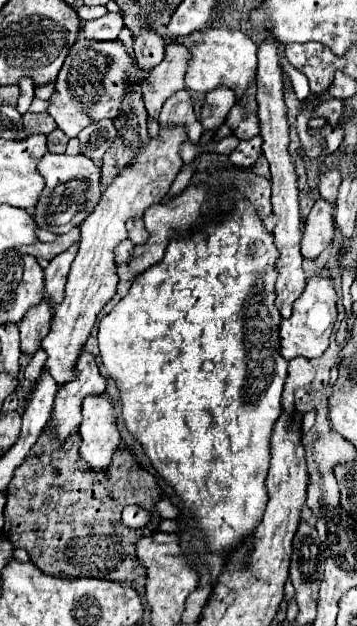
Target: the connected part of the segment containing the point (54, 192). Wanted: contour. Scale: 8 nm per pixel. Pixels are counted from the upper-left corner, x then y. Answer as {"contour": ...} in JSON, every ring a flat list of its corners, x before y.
{"contour":[[45,153,41,157,41,161,37,163,37,171,43,175,45,179,45,187,41,191,41,199,37,201,35,207,35,223,41,229,47,231,55,231,55,233,67,233,69,229,73,229,77,223,83,223,89,215,89,211,93,211,93,207,99,203,101,197,101,187,99,187,99,177,101,177,101,169,87,159,85,155,55,155,55,153]]}

